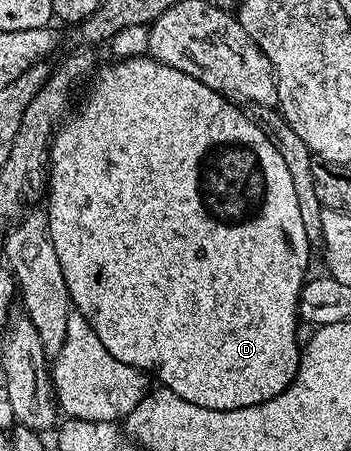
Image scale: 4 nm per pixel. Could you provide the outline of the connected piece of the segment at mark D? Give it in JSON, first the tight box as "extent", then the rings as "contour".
{"extent":[44,55,312,411],"contour":[[[142,55],[122,59],[115,67],[99,66],[82,108],[78,112],[75,110],[50,140],[50,200],[44,204],[44,210],[56,257],[60,257],[60,269],[64,269],[71,304],[77,314],[83,315],[88,325],[92,325],[104,349],[108,349],[116,361],[124,361],[124,365],[132,365],[151,376],[154,374],[159,379],[157,382],[176,393],[176,397],[209,411],[260,405],[288,389],[298,372],[300,358],[298,298],[308,278],[306,266],[310,263],[312,248],[304,233],[304,221],[300,221],[292,176],[288,173],[288,165],[284,165],[284,157],[276,153],[276,145],[272,145],[268,136],[243,113],[241,106],[208,89],[208,85],[189,73],[180,73],[180,69],[172,69]]]}

